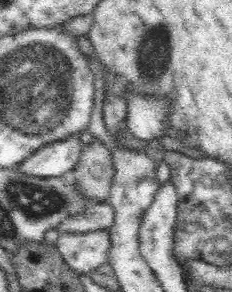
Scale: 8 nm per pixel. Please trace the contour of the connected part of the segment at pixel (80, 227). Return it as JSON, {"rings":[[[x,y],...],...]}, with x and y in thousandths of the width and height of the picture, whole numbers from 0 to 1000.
{"rings":[[[384,685],[375,723],[336,740],[293,743],[250,788],[302,798],[371,798],[384,788],[461,781],[474,788],[496,757],[491,716],[461,685],[422,695],[414,685]]]}

